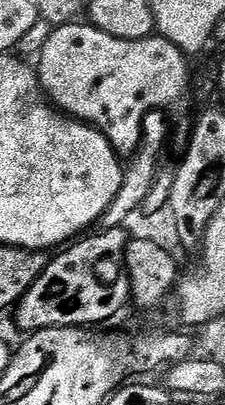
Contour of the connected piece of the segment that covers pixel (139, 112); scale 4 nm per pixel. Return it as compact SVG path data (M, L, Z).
M69 24L55 27L52 35L40 50L38 77L40 88L50 99L55 109L69 118L84 122L100 130L102 136L115 148L117 155L132 156L140 146L143 136L143 118L152 110L167 111L168 106L180 102L188 94L192 74L188 71L189 55L179 50L173 42L153 36L142 40L122 40L110 36L91 24Z

